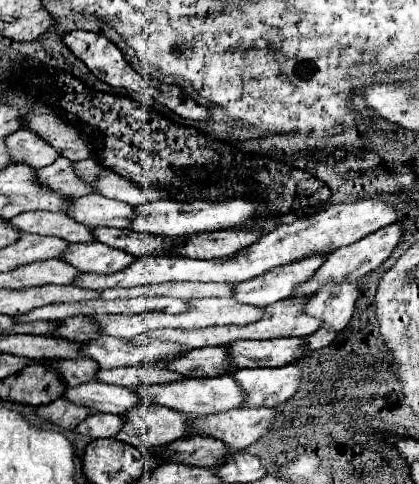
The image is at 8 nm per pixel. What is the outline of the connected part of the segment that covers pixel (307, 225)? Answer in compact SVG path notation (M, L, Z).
M357 201L357 203L339 203L327 205L317 213L297 219L291 225L279 225L273 233L263 235L251 247L237 251L227 259L187 259L187 257L137 257L129 267L117 271L113 275L95 275L95 273L81 273L71 285L81 289L95 289L103 291L107 287L137 287L137 285L151 285L151 283L167 283L167 281L215 281L215 283L229 283L237 285L241 281L255 279L275 267L301 261L309 255L329 255L331 251L355 243L365 235L391 225L397 221L397 211L383 201Z

